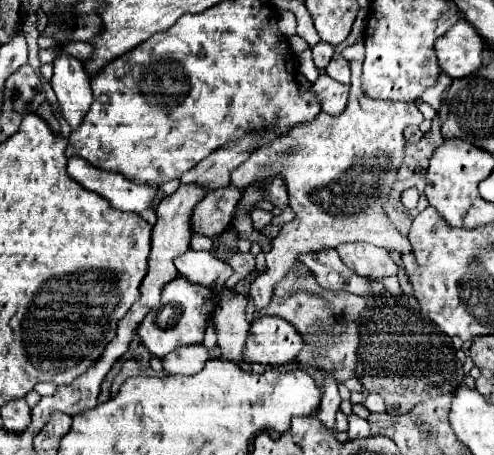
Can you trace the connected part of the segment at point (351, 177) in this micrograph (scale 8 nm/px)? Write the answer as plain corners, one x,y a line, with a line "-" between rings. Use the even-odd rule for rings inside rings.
358,38
356,44
344,48
344,56
352,66
352,88
350,88
346,112
335,117
326,116
324,112
320,112
312,122
296,124
286,134
280,134
272,144
250,152
250,158
232,172
232,182
238,184
238,188
246,188
258,180
272,180
276,176
284,178
288,186
290,208
296,214
296,218
284,228
280,228
278,236
272,240
272,248
266,252
266,270
250,286
250,300
254,302
256,314
260,314
260,310
272,302
274,288
284,276
292,272
294,262
302,254
318,254
326,248
336,248
338,244
348,244
348,242
374,242
376,246
396,250
400,254
412,252
410,240
398,232
398,228
390,222
382,206
390,196
390,190
398,178
400,166
404,164
406,140
402,132
408,124
422,122
424,116
412,102
406,104
406,102
394,102
394,100
372,100
362,92
360,88
360,74
362,74
362,60
364,60
362,38
-
286,144
296,144
294,156
282,158
280,154
284,152

